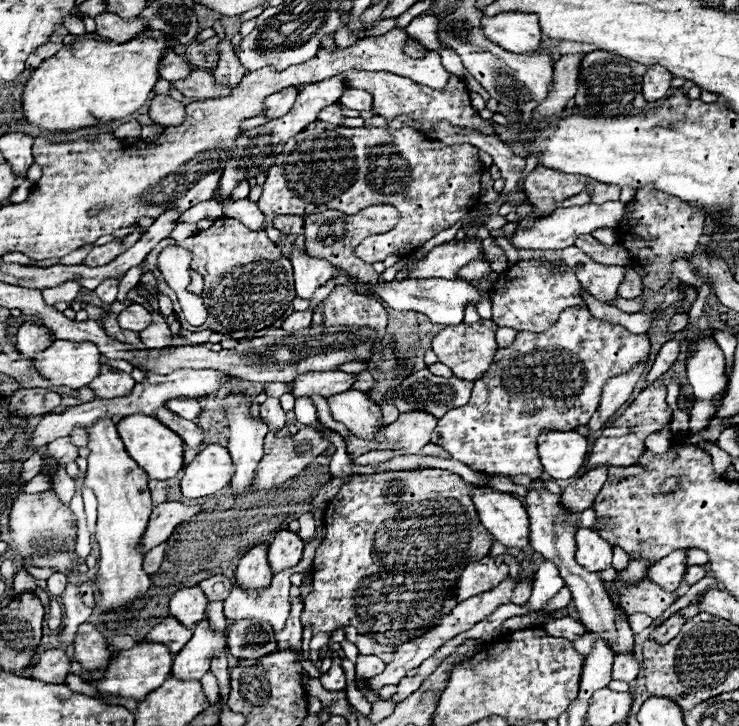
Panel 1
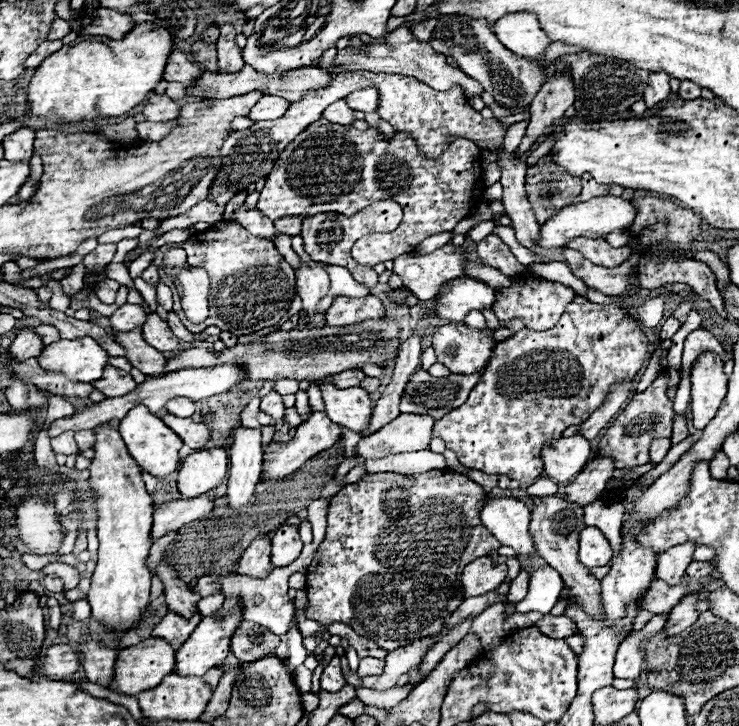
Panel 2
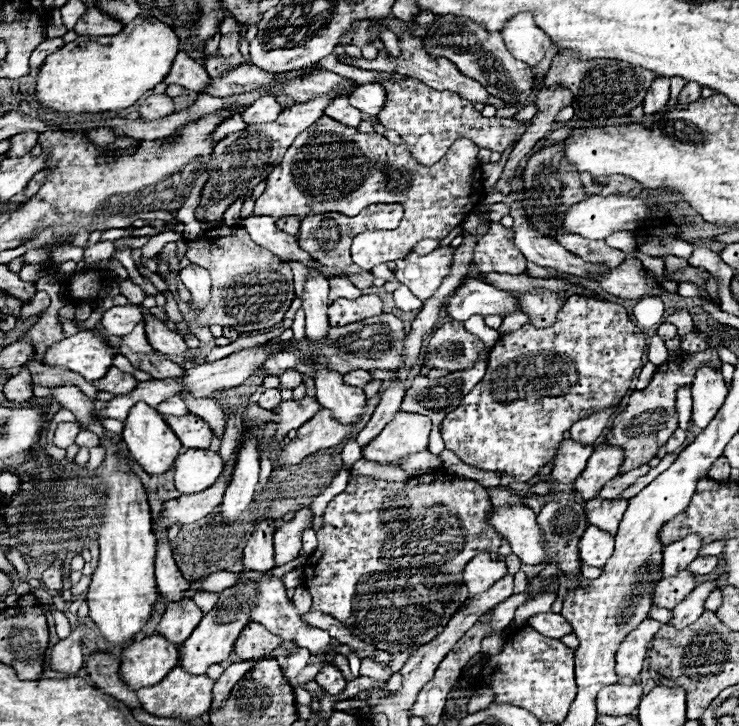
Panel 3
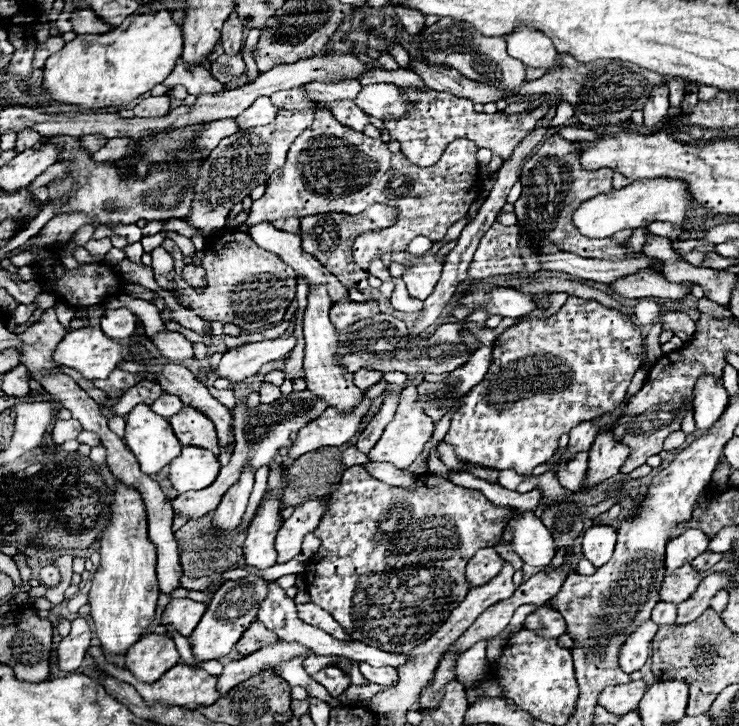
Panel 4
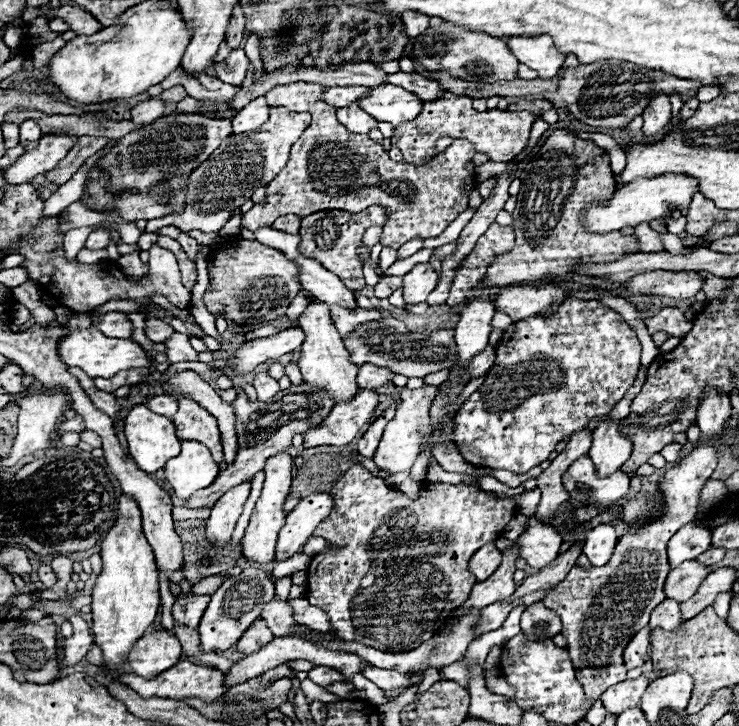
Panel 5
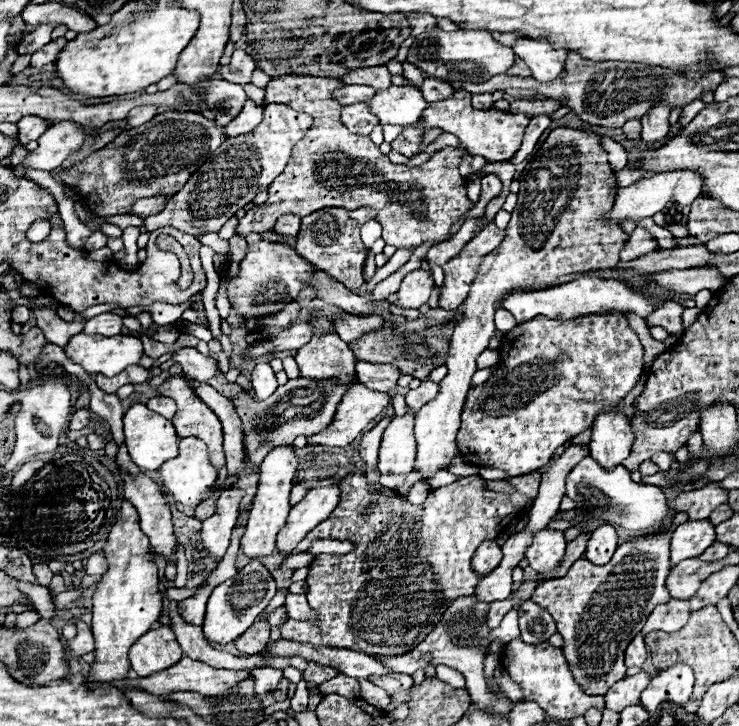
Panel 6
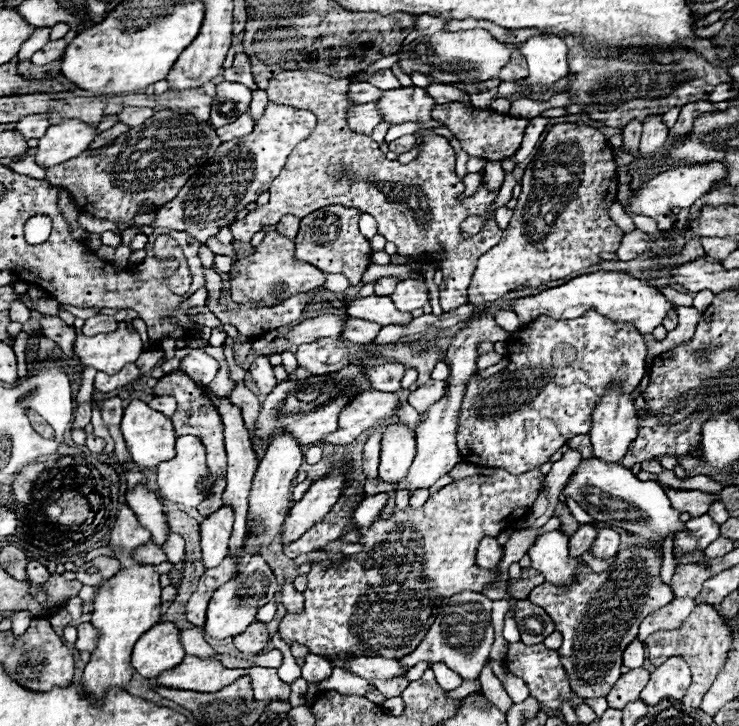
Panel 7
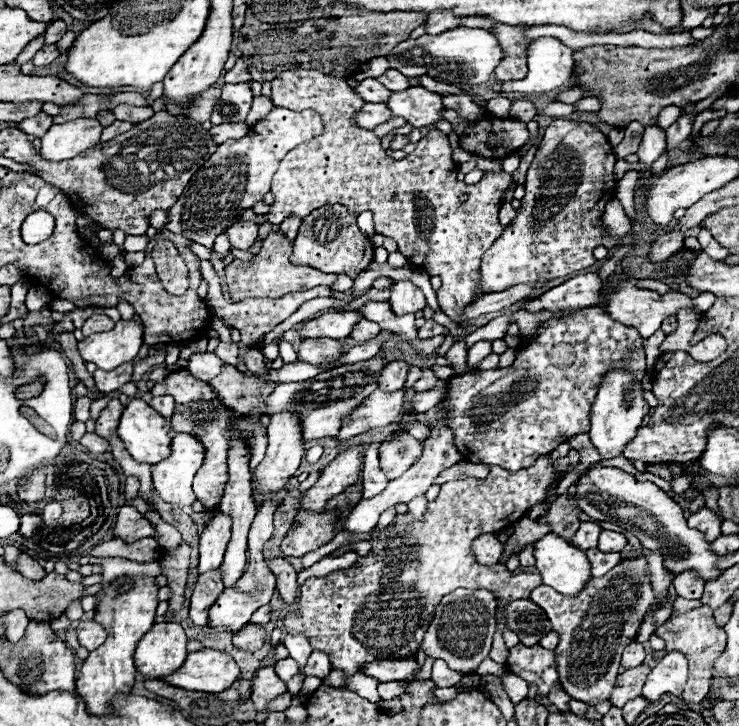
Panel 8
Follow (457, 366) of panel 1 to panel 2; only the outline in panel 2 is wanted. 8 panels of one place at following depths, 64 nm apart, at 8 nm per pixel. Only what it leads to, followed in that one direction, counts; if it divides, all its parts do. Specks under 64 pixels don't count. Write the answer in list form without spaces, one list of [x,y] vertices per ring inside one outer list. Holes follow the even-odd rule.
[[[446,324],[438,328],[432,340],[438,362],[456,374],[476,374],[488,364],[496,340],[490,338],[492,328],[468,328],[466,324]]]

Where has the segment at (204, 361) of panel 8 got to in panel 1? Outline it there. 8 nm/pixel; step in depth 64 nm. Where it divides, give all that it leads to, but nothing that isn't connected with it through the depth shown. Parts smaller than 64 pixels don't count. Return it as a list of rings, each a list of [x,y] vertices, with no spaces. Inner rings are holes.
[[[154,314],[152,324],[146,330],[138,332],[138,336],[146,348],[168,348],[174,338],[162,314]]]

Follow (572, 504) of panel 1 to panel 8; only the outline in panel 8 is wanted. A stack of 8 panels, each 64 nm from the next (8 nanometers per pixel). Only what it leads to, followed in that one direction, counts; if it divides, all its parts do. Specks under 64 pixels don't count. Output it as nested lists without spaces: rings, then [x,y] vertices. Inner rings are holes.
[[[612,370],[604,376],[598,396],[592,404],[592,412],[590,412],[590,420],[592,420],[592,428],[590,428],[590,440],[596,446],[596,450],[600,452],[600,456],[604,460],[616,458],[622,454],[624,446],[636,436],[636,430],[642,424],[642,418],[648,414],[650,406],[644,400],[644,392],[642,388],[632,382],[632,374],[626,370]]]

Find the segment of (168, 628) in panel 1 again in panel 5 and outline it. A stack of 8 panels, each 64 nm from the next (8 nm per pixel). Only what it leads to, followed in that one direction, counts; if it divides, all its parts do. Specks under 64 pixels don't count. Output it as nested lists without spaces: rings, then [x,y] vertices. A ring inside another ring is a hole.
[[[204,594],[204,596],[184,596],[184,598],[176,598],[174,606],[172,606],[172,616],[178,624],[186,626],[186,628],[198,628],[200,624],[200,618],[206,610],[210,602],[210,596]]]

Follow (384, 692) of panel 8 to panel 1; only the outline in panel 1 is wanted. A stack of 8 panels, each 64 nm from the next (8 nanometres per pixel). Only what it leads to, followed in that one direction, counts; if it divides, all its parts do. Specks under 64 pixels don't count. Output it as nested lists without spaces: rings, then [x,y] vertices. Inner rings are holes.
[[[360,654],[360,656],[356,658],[356,674],[358,674],[358,676],[372,678],[372,676],[380,674],[384,668],[386,668],[386,664],[384,664],[380,658],[376,658],[376,656],[362,656],[362,654]]]

